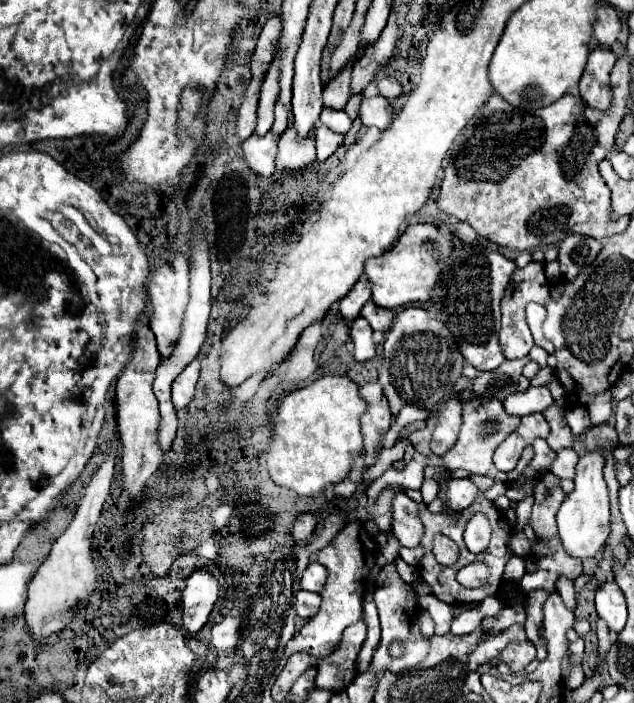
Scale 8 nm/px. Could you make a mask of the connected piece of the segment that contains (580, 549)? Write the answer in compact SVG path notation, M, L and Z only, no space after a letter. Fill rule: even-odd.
M606 442L604 448L592 450L584 454L578 460L576 466L576 488L566 496L562 502L556 520L560 530L560 540L564 544L564 550L574 558L592 558L596 552L606 544L606 538L610 536L610 500L608 500L608 486L604 480L604 452L614 452L616 444Z

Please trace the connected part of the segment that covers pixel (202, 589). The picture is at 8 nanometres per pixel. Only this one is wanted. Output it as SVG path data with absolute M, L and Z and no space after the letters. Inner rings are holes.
M196 570L186 580L182 594L182 624L188 634L196 636L208 622L208 616L218 598L218 582L206 570Z

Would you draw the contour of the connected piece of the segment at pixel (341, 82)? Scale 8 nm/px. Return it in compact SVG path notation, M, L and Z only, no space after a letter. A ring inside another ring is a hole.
M352 62L346 66L346 70L342 70L326 88L322 94L322 104L324 108L330 110L344 110L348 98L350 98L350 70L352 70Z

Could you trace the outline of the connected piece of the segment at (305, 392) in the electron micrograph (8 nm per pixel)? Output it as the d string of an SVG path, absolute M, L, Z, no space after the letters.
M324 376L300 390L286 394L272 418L272 440L266 450L266 464L272 480L278 486L294 490L298 496L316 496L328 484L344 480L352 468L354 458L362 452L360 416L364 410L366 402L358 396L358 386L344 376Z

